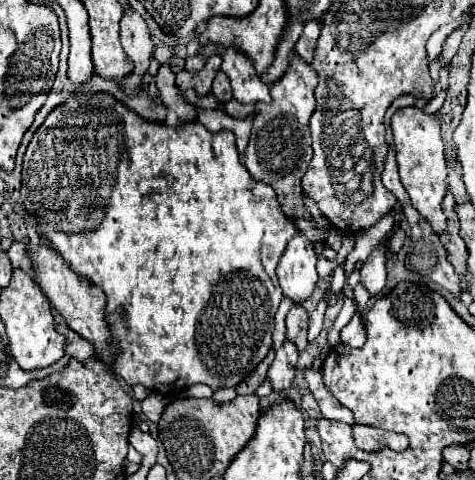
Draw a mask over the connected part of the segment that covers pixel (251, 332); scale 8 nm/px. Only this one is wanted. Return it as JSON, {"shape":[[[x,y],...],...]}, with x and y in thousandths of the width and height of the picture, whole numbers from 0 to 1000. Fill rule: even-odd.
{"shape":[[[154,194],[137,219],[112,227],[95,256],[69,281],[53,331],[48,331],[48,390],[44,419],[61,448],[74,452],[82,485],[95,490],[112,519],[133,531],[162,573],[179,577],[192,594],[217,602],[225,619],[225,673],[238,690],[238,706],[251,715],[251,740],[242,748],[242,777],[272,802],[301,802],[339,823],[373,823],[398,802],[432,798],[448,815],[469,806],[499,806],[524,777],[558,748],[575,719],[575,673],[583,640],[596,623],[592,598],[583,598],[579,556],[596,531],[608,498],[625,485],[625,473],[604,456],[587,427],[579,398],[541,381],[512,348],[495,306],[495,281],[486,273],[444,277],[423,256],[385,256],[381,265],[356,265],[347,256],[314,256],[276,227],[259,223],[225,194]]]}

